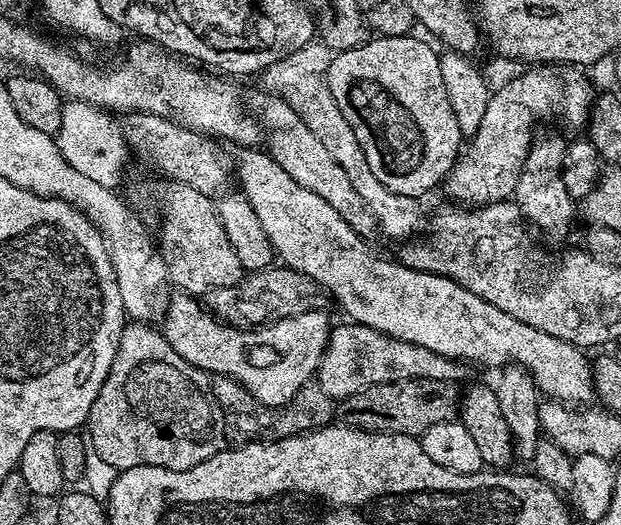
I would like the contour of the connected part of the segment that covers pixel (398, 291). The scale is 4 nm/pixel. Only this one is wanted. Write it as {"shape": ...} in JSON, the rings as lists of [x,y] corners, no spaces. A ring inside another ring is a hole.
{"shape":[[[237,147],[235,151],[235,179],[241,182],[240,194],[247,197],[251,209],[259,217],[263,229],[271,241],[276,258],[293,271],[311,277],[325,292],[346,311],[348,318],[355,323],[375,329],[379,333],[389,335],[399,341],[407,341],[411,345],[419,345],[423,349],[431,349],[431,353],[439,353],[448,359],[465,360],[470,364],[478,363],[481,367],[501,369],[506,365],[517,364],[528,371],[534,380],[538,392],[553,401],[566,405],[589,405],[594,402],[593,369],[590,360],[585,360],[586,352],[580,347],[559,341],[483,301],[483,297],[475,297],[463,285],[459,285],[446,275],[436,275],[434,271],[416,271],[406,267],[396,258],[384,259],[369,248],[370,244],[362,239],[359,233],[351,229],[319,193],[311,193],[311,189],[303,189],[283,165],[279,165],[269,156],[268,150],[257,147]]]}

